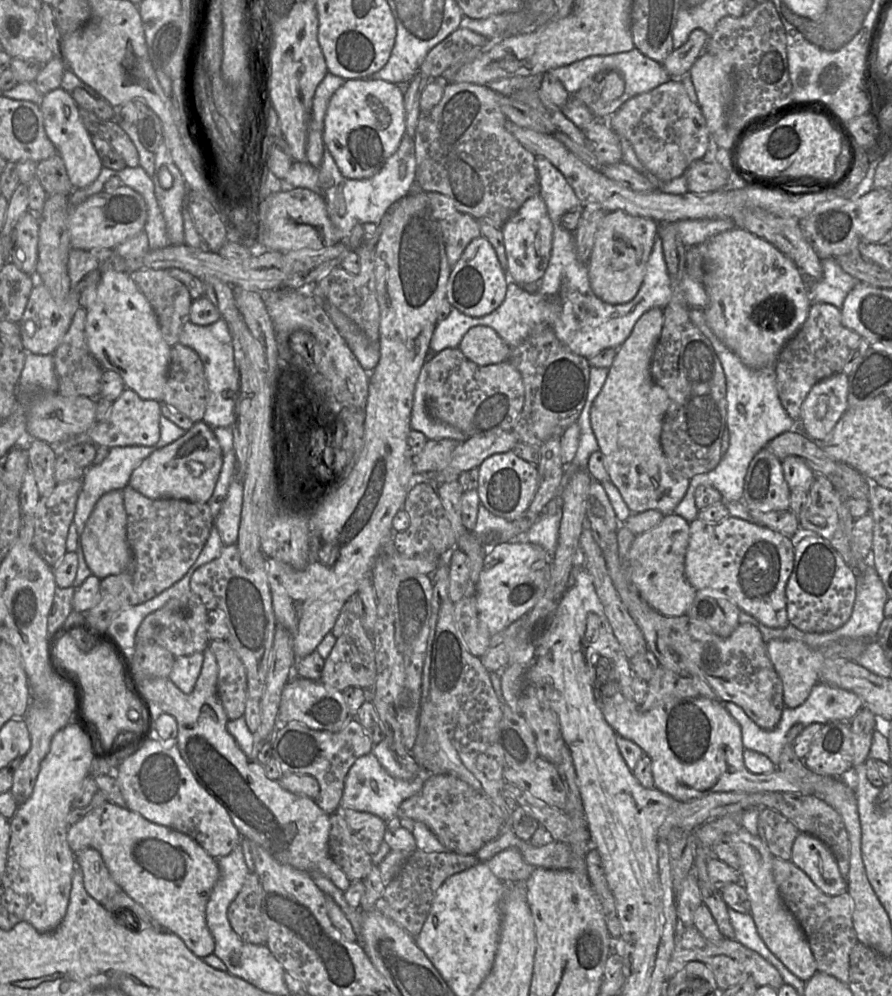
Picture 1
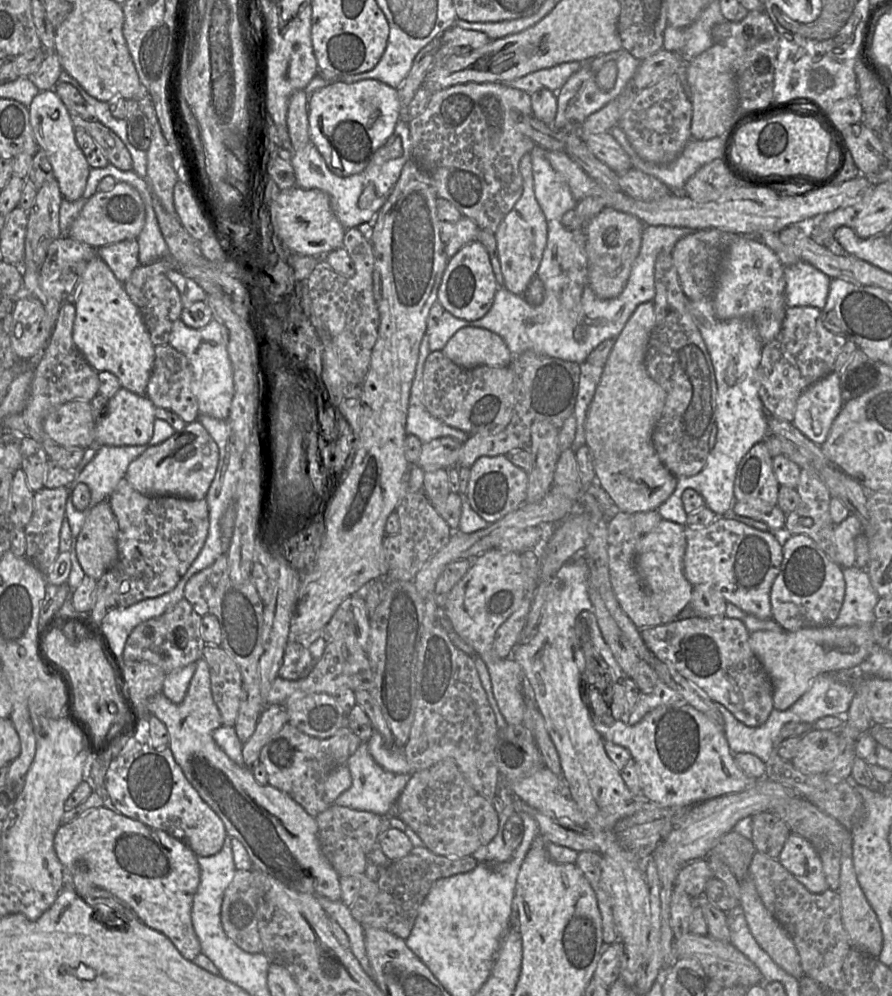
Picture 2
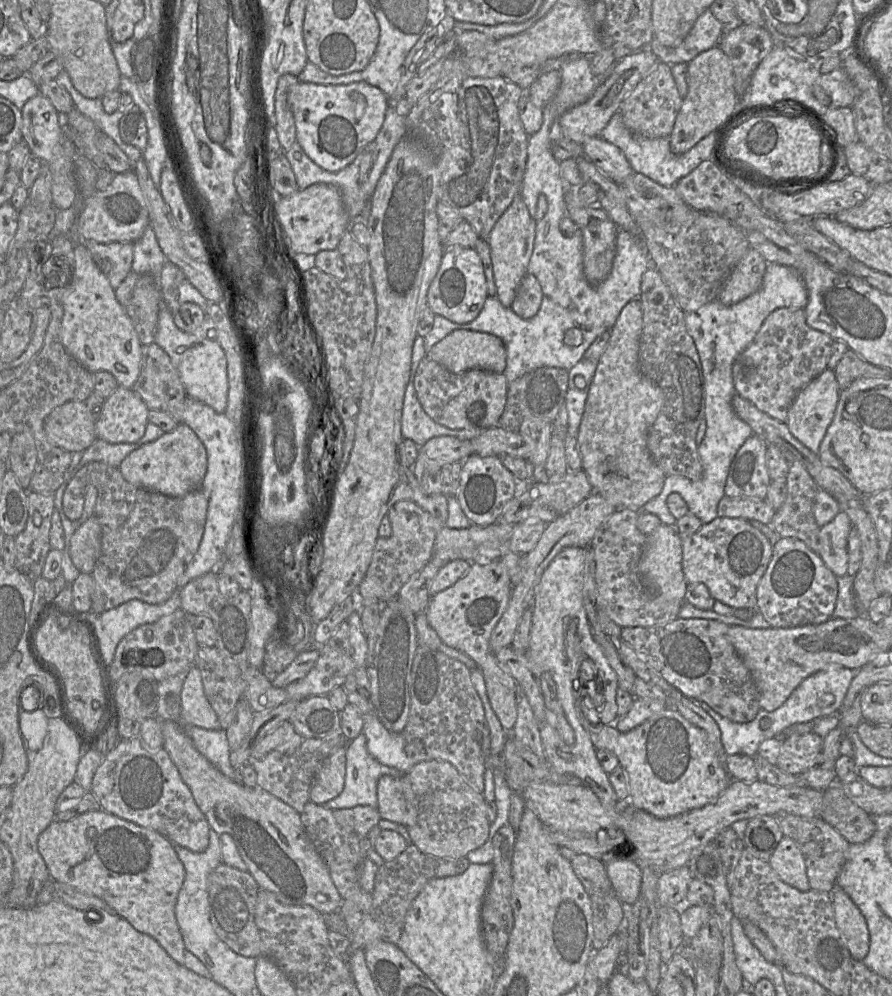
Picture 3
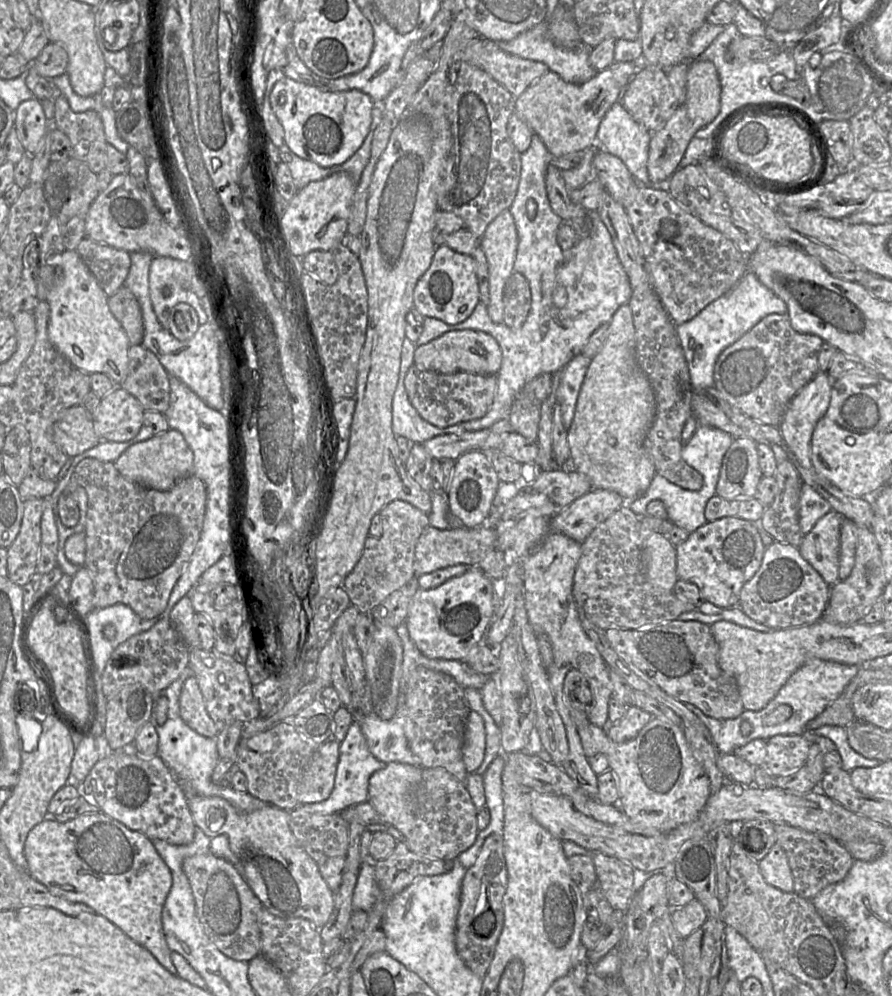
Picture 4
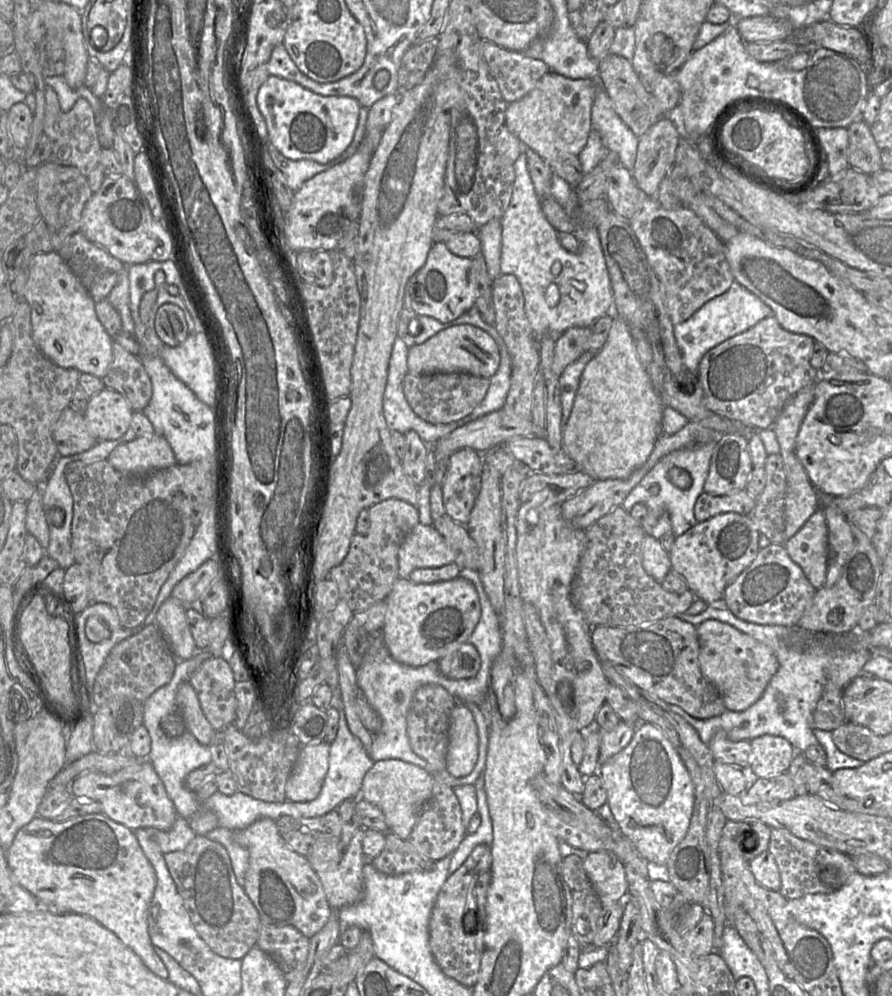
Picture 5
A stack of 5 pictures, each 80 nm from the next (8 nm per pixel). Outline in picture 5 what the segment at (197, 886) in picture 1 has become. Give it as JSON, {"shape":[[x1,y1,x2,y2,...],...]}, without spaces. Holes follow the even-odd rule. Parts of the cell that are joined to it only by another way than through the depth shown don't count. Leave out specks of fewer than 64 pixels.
{"shape":[[104,814,82,815,64,822,36,816,17,832,5,854,13,877,23,888,65,912,96,920,131,949,153,974,167,980,168,971,158,957,148,932,148,909,156,887,156,875,133,830]]}

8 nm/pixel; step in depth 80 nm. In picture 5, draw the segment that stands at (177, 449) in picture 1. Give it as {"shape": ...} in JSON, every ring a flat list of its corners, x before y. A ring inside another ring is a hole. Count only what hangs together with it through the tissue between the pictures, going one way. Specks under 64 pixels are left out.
{"shape":[[155,433,117,446,107,461,126,473,148,473,177,463,169,442]]}

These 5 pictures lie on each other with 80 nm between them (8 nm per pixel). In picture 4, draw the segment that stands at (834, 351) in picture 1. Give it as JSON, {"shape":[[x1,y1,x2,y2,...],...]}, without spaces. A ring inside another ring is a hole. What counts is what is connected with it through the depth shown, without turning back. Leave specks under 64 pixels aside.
{"shape":[[787,313,770,314,719,355,713,388,723,401,751,419,779,426,790,401,820,371,818,355,823,344,818,336,796,332]]}

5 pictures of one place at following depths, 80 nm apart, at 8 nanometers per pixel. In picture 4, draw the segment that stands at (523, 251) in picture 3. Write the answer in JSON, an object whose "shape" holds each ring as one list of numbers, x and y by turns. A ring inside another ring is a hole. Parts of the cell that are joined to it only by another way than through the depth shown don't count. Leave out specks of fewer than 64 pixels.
{"shape":[[509,209,504,210,487,227,480,237,479,247,488,261,489,300,488,314,493,322,502,322,504,313,503,293,512,275,518,247,518,233]]}

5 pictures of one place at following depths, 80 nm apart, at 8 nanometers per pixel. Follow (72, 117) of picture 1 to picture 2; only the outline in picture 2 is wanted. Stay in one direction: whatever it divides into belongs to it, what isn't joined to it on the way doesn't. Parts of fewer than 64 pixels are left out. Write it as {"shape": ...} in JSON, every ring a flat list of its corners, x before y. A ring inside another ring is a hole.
{"shape":[[53,89,41,91,28,107,35,141,52,165,64,200,75,201,82,196,91,167,75,139,75,126,67,108]]}

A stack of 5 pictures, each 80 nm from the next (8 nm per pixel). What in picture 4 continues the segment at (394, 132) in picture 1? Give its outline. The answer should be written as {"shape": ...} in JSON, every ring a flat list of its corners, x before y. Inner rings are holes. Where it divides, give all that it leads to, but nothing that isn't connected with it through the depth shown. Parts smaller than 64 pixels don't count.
{"shape":[[284,77,278,80,268,95,269,104,284,129,284,142,300,158,327,168,346,162,363,144,372,124,372,98,357,89,340,92,324,91,317,87]]}

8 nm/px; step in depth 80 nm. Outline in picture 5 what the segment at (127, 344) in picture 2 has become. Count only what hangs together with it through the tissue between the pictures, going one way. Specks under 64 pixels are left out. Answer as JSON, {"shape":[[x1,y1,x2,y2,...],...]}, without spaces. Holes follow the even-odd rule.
{"shape":[[55,251,34,255,28,263,28,271,29,277,20,299,31,309,32,335,36,345,56,365,102,379,113,359,114,342,96,315,96,302,64,259]]}

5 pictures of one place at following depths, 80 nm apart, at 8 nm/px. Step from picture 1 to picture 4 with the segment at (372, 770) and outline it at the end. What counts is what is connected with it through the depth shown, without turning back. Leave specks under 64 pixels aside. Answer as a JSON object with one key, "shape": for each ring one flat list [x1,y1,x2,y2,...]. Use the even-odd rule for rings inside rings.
{"shape":[[352,722,348,729,344,739,339,745,339,760,337,764,337,771,335,776,334,788,328,799,313,803,313,804,301,804,295,811,304,811,310,814,329,815,340,813,349,807,368,802,368,786,369,778,371,775,385,768,386,763,377,760,369,751,365,736,358,724,358,722]]}

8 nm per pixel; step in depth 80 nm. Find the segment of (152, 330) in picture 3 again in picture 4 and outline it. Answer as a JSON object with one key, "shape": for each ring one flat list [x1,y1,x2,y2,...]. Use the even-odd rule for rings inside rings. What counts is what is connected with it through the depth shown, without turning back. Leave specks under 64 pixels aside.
{"shape":[[121,286,107,302,110,311,126,332,130,344,141,344,144,325,139,302,133,293,127,287]]}

